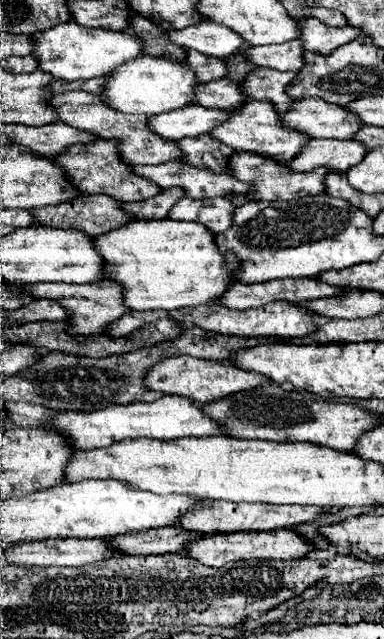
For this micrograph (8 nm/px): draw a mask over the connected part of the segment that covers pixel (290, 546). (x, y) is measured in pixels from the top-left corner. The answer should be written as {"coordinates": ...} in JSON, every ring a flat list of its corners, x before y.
{"coordinates":[[274,529,274,531,238,531,238,533,214,533,206,535,200,541,194,541,186,547,186,555,198,559,208,567,224,567,230,561,240,559,276,559,276,561,292,561,292,559,306,559,314,549,306,537,292,529]]}

